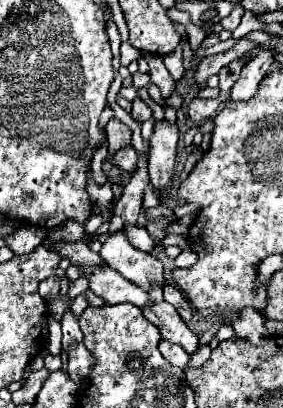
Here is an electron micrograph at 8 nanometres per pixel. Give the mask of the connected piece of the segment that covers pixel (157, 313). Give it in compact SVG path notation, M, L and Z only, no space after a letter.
M152 301L150 305L142 307L142 313L152 325L160 329L162 339L182 345L188 353L194 353L198 349L198 337L186 327L176 309L172 309L172 305L168 305L166 301Z

